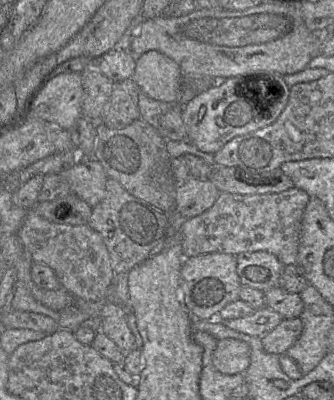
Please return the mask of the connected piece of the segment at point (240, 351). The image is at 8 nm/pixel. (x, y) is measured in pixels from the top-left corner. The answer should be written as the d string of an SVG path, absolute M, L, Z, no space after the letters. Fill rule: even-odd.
M233 338L219 340L212 354L212 363L227 375L244 373L250 365L250 346Z

